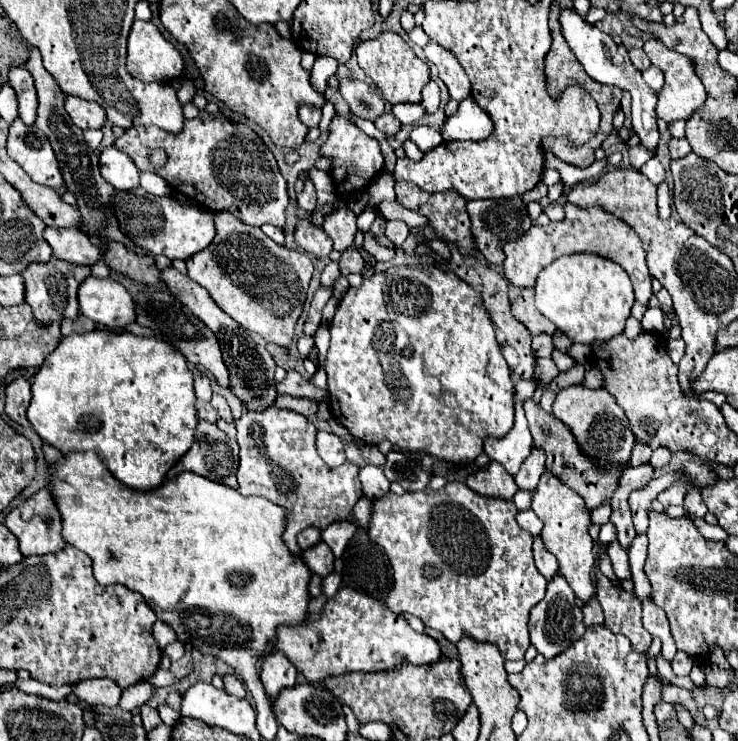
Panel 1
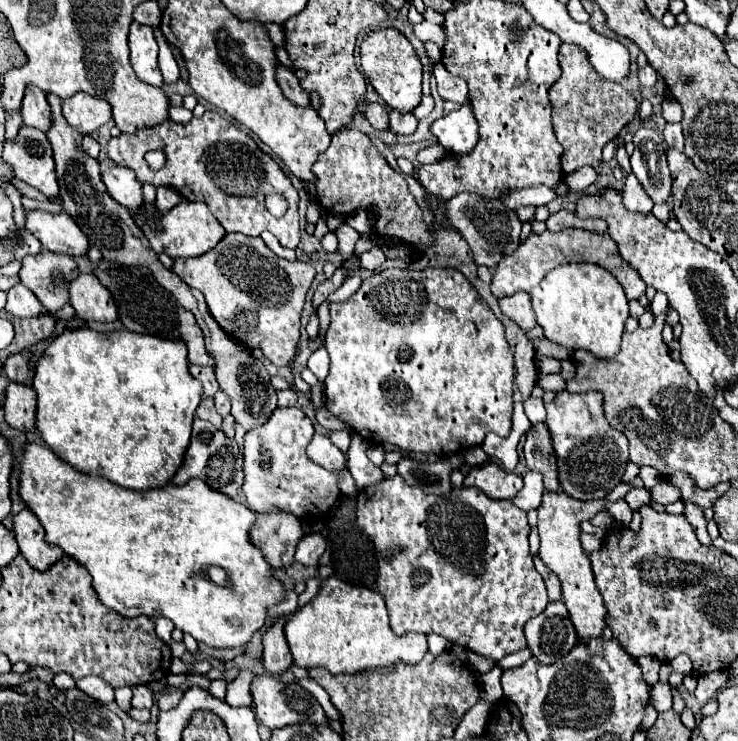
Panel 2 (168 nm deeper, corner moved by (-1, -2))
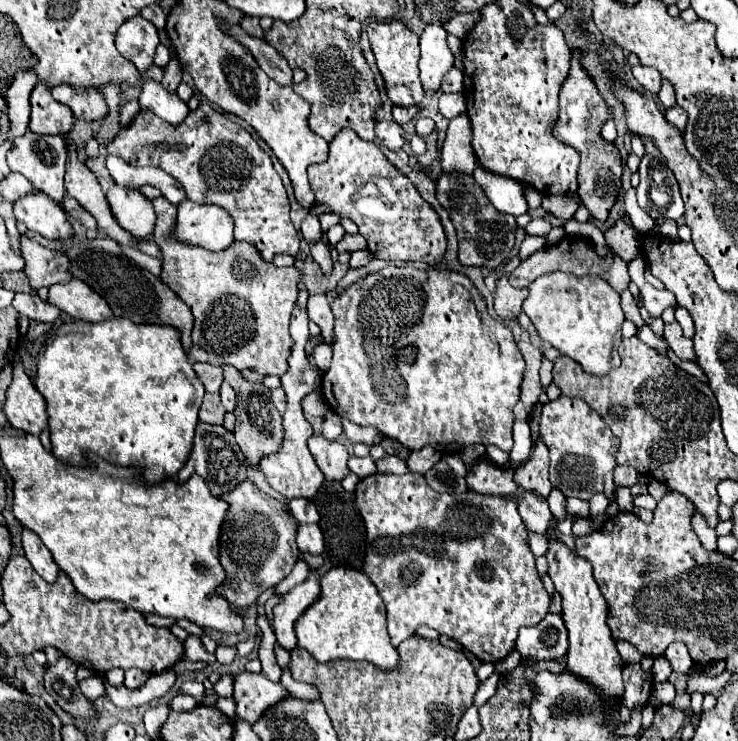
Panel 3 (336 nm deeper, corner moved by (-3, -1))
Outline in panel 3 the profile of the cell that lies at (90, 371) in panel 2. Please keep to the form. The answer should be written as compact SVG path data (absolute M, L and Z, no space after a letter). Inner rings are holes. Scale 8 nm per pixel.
M109 318L105 322L89 324L89 322L76 321L63 323L54 330L52 341L49 346L45 346L37 364L37 380L35 380L37 390L43 394L47 402L47 412L49 412L49 430L51 430L51 444L53 444L53 454L61 458L63 462L69 464L85 464L85 452L93 452L101 456L103 460L119 466L141 466L145 468L145 478L151 482L159 482L163 478L175 476L181 466L189 458L189 450L193 446L193 436L195 436L195 426L197 426L197 412L203 402L203 386L201 380L195 376L191 364L187 362L187 354L179 342L177 330L173 326L157 326L157 324L135 324L129 318Z

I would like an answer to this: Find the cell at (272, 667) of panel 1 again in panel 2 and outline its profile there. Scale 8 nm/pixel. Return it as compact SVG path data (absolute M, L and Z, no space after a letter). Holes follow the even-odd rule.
M287 617L279 619L263 635L263 665L265 665L265 671L271 675L281 675L281 673L289 671L289 667L293 665L291 653L287 651L287 641L283 635L285 621L287 621Z

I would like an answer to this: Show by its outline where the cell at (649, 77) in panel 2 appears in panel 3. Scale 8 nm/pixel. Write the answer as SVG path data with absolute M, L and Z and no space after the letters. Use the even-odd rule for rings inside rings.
M635 66L633 70L633 76L637 78L637 82L651 94L657 94L659 88L661 88L661 74L653 68L647 68L647 66Z

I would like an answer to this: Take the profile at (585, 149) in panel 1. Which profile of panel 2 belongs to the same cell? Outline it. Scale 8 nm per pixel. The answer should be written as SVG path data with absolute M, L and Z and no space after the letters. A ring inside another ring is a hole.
M563 43L559 49L561 77L549 89L549 101L553 105L553 125L557 141L563 147L561 169L575 171L583 165L597 167L601 163L601 149L605 143L613 141L619 131L635 117L637 101L621 85L603 83L599 75L589 67L587 55L577 45Z

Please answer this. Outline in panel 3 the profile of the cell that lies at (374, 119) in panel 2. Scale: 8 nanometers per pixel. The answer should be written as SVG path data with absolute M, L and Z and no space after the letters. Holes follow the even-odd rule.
M393 120L391 122L377 122L375 134L377 134L377 142L393 152L397 152L405 144L403 128Z

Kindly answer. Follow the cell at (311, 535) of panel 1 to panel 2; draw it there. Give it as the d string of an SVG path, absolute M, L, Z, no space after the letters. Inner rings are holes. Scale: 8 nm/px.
M257 515L255 531L251 533L253 543L263 547L263 555L271 567L289 567L295 557L299 539L305 537L301 521L293 515Z

